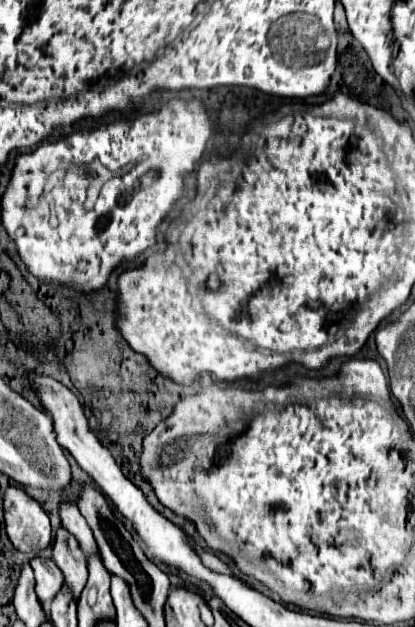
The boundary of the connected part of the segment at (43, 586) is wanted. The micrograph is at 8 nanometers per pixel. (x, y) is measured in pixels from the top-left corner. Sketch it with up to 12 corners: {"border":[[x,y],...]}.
{"border":[[34,558],[38,600],[48,606],[64,584],[52,558]]}

